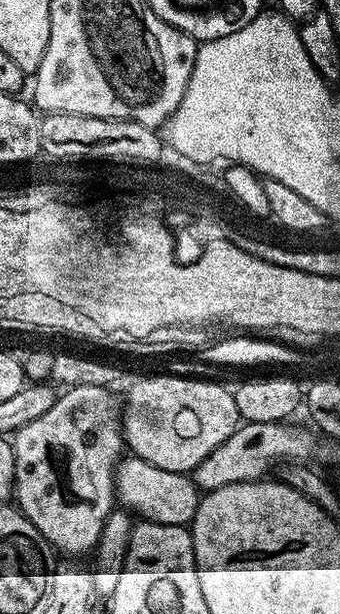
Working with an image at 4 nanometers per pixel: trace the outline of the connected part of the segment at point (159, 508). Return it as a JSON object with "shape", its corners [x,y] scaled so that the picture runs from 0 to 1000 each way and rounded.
{"shape":[[[397,744],[356,746],[335,762],[335,779],[350,824],[441,852],[526,858],[562,853],[594,811],[588,795],[544,769],[465,764],[465,757],[441,757],[441,751]]]}

